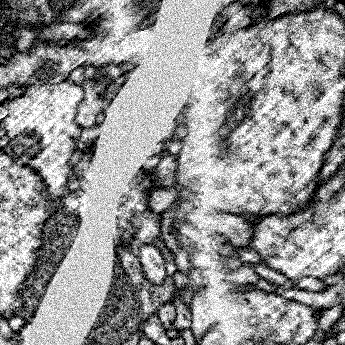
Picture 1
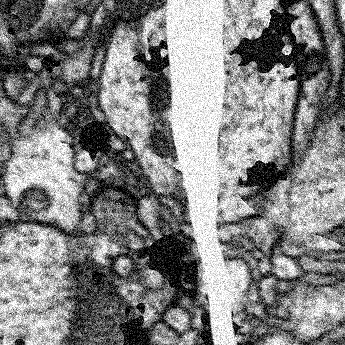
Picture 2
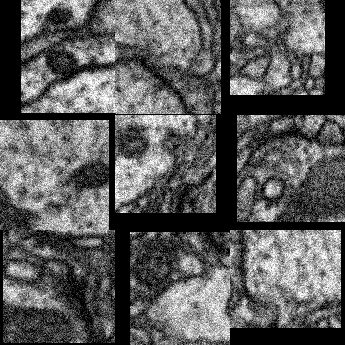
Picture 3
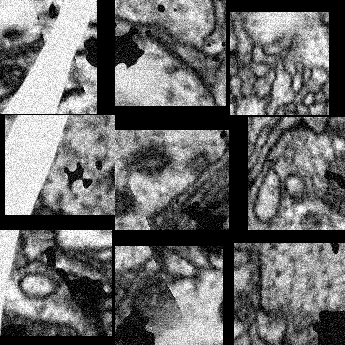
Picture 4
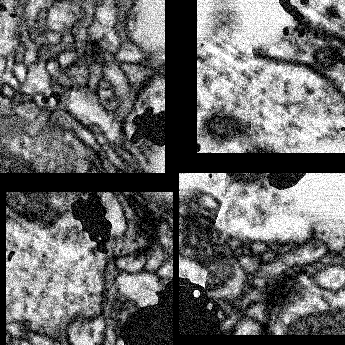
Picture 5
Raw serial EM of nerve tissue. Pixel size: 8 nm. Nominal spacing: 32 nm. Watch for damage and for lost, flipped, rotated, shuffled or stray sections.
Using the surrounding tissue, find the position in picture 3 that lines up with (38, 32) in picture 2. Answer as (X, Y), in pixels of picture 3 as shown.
(73, 309)

